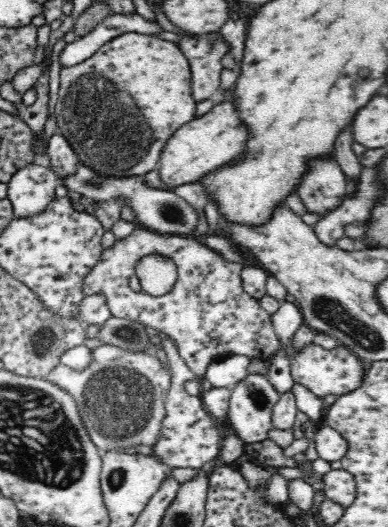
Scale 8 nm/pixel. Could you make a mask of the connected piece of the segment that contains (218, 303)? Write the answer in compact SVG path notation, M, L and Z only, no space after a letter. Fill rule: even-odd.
M138 227L125 239L117 240L112 248L103 249L100 260L85 278L84 290L86 296L104 294L106 304L114 317L139 321L159 330L162 336L173 339L180 357L194 373L195 379L201 381L205 377L208 365L220 358L244 355L250 360L268 361L281 349L282 343L272 326L271 315L260 305L259 300L243 289L241 279L243 268L243 264L223 259L218 252L192 236L164 236ZM146 255L164 255L176 264L177 281L169 293L154 297L144 291L132 291L130 288L130 277L135 274L134 265Z

